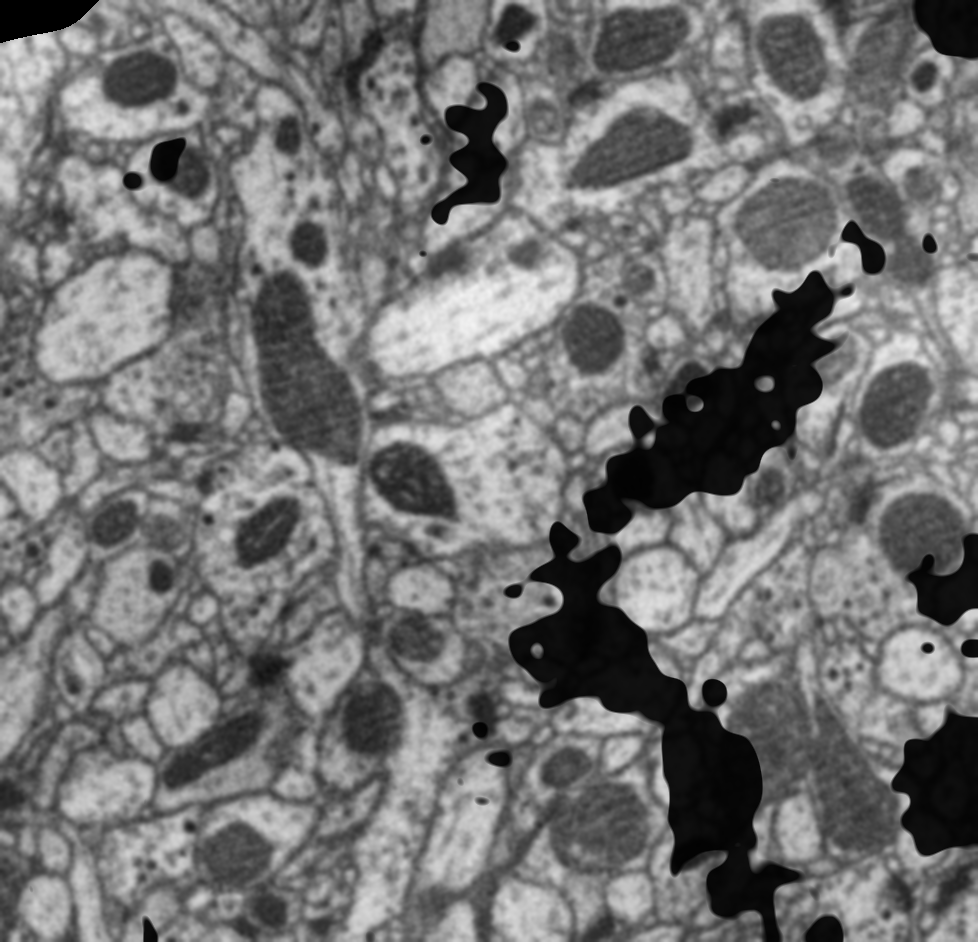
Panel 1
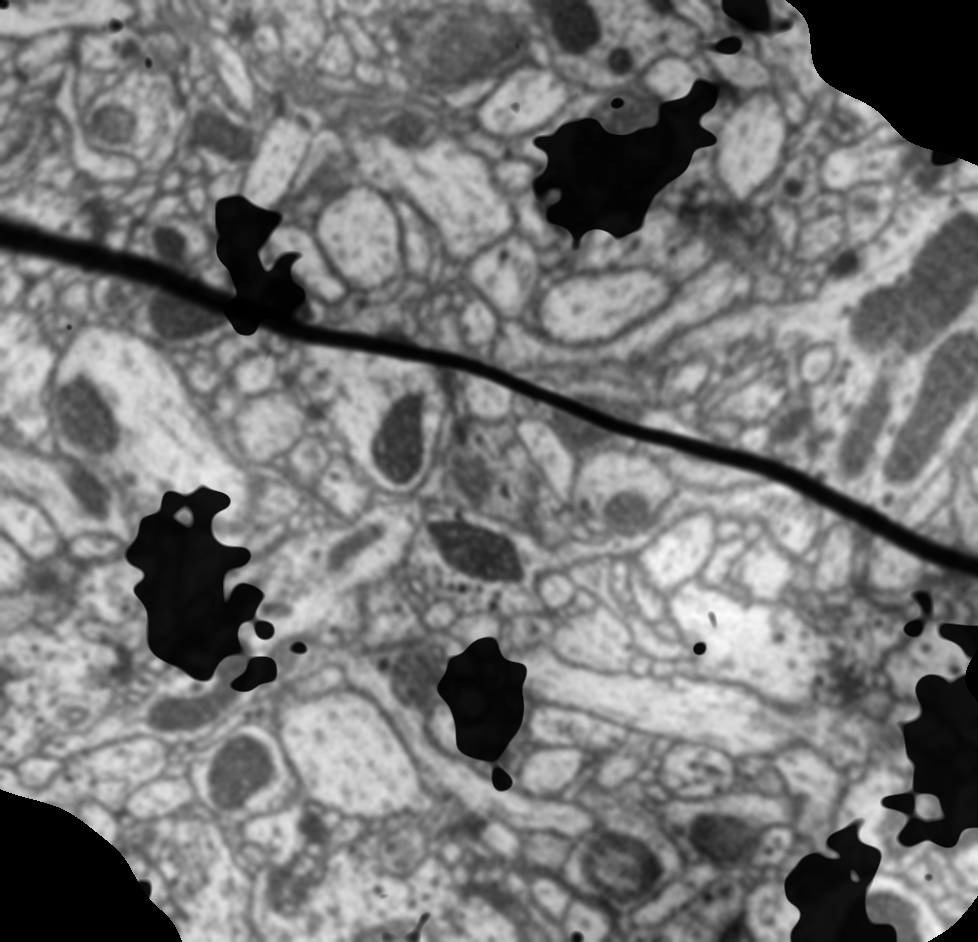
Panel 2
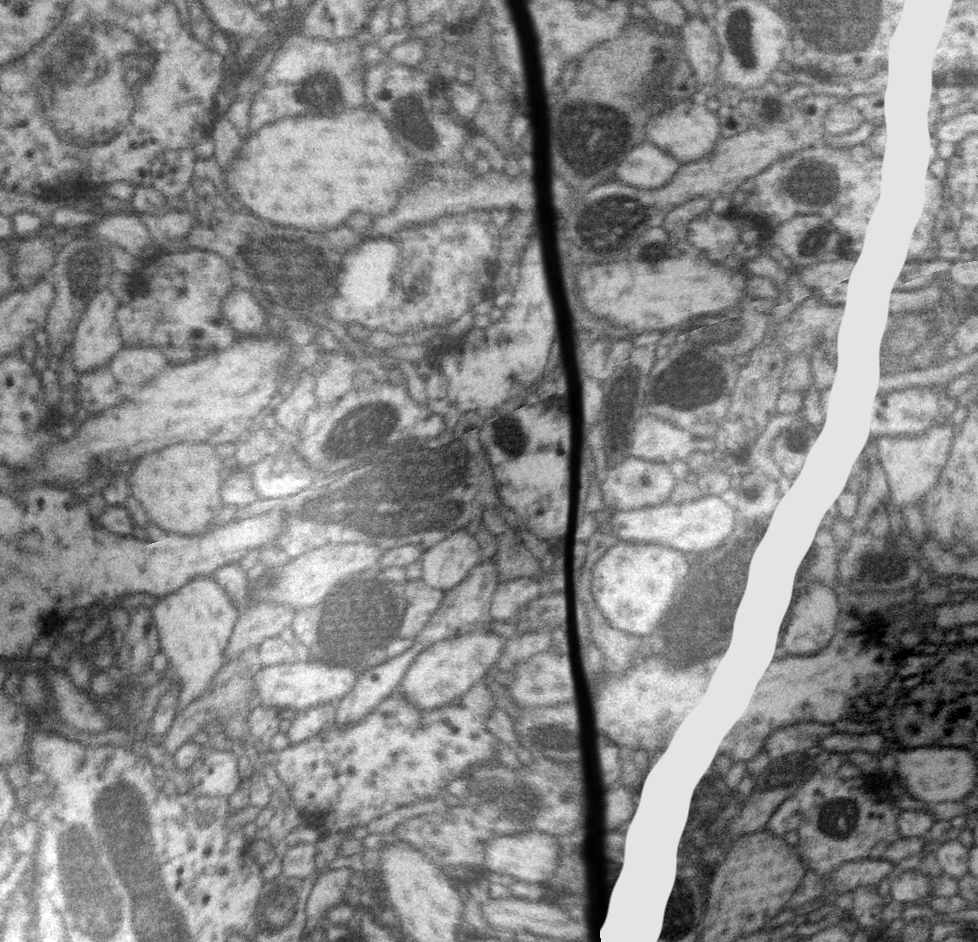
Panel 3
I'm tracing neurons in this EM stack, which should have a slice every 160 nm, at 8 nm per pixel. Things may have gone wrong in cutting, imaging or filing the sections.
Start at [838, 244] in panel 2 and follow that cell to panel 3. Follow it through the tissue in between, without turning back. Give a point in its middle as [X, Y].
[297, 861]

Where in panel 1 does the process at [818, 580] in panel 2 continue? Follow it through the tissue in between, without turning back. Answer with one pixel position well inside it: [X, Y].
[53, 855]

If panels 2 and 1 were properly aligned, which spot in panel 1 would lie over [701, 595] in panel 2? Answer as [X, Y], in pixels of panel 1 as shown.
[141, 744]

